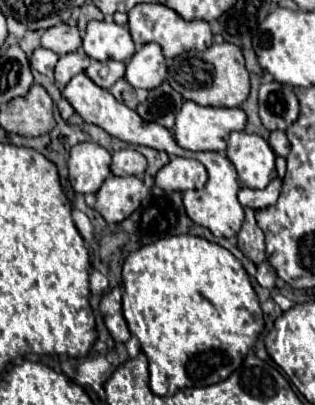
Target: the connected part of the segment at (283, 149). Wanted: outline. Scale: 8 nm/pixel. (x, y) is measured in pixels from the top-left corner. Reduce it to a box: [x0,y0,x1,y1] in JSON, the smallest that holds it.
[269,130,289,158]

